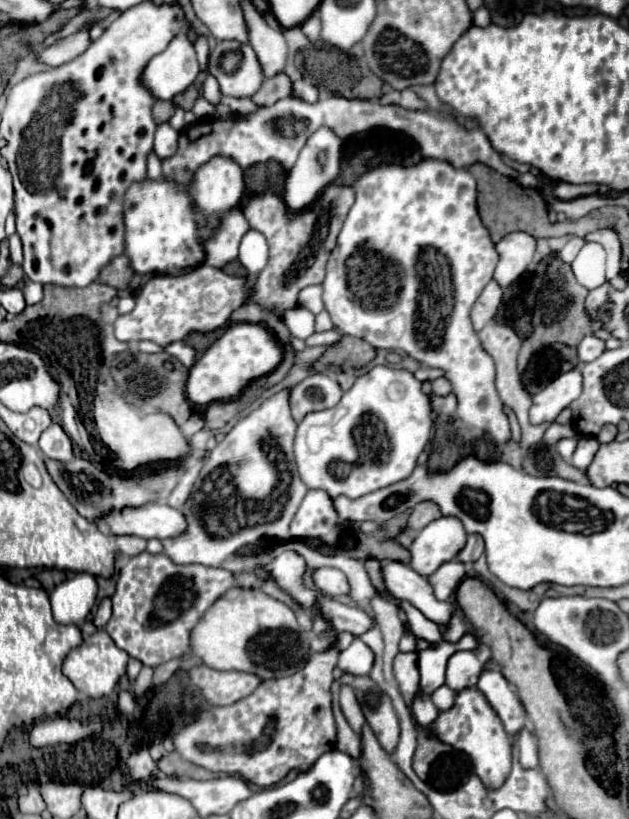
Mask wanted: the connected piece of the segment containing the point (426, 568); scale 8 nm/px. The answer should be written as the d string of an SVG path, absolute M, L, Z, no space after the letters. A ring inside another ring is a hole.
M439 517L423 527L415 541L409 545L411 551L411 567L421 575L431 575L445 561L455 559L455 555L463 549L467 533L459 519L455 517Z

